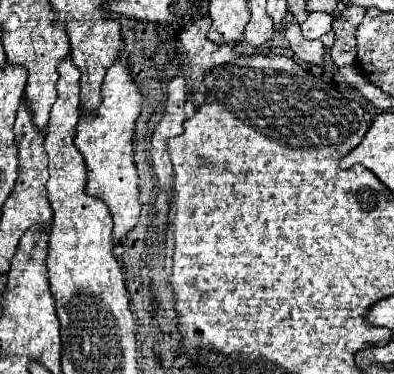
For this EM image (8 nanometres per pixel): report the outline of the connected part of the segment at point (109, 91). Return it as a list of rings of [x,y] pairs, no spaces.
[[[118,58],[110,68],[102,82],[102,102],[94,114],[82,116],[78,122],[78,134],[74,138],[76,148],[82,152],[86,168],[88,168],[88,184],[86,192],[90,196],[100,198],[108,208],[110,216],[116,222],[114,238],[124,238],[138,222],[140,216],[140,184],[138,172],[134,164],[134,148],[132,136],[136,128],[136,120],[142,110],[142,94],[136,82],[130,76],[128,66]]]

